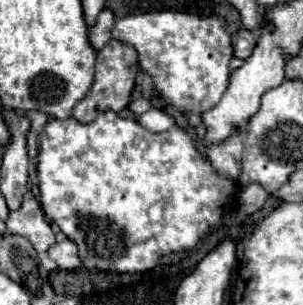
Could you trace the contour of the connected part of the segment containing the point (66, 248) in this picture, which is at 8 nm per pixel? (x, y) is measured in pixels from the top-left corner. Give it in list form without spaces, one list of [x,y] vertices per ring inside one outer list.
[[[65,239],[61,243],[55,243],[47,251],[47,255],[59,265],[59,269],[69,269],[71,271],[71,269],[77,269],[81,265],[79,255],[77,255],[77,245],[69,239]]]

